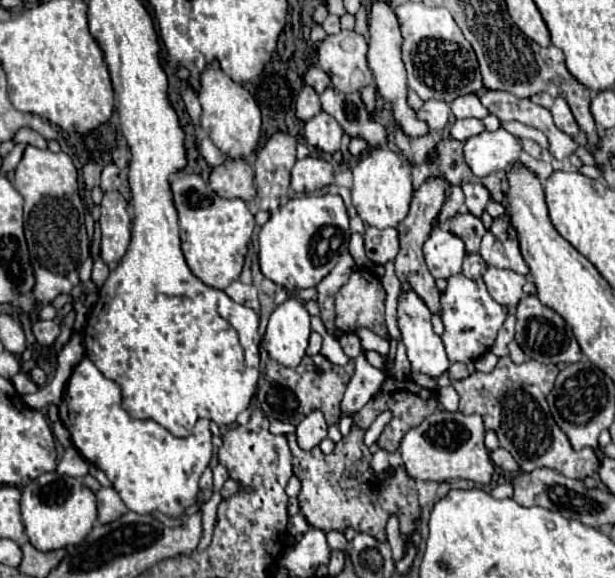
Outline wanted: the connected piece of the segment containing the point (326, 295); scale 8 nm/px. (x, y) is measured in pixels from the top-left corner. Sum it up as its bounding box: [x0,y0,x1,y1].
[315,253,355,337]

